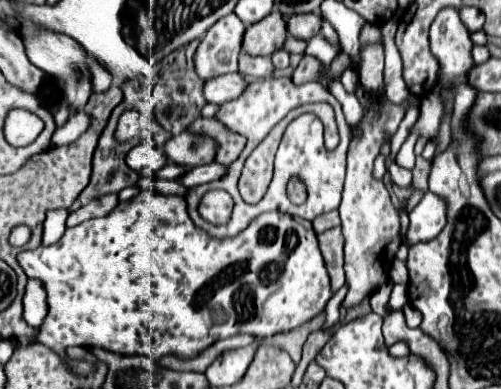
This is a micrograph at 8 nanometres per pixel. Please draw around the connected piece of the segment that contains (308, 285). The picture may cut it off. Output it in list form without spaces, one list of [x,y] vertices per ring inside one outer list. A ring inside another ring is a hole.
[[[142,189],[136,197],[132,197],[126,203],[118,203],[116,209],[112,213],[108,213],[106,217],[82,221],[76,227],[66,229],[66,233],[54,245],[18,253],[18,263],[24,269],[28,279],[38,279],[46,289],[46,301],[50,301],[50,307],[48,307],[48,315],[44,319],[44,331],[40,327],[36,339],[38,339],[38,343],[44,343],[48,349],[52,349],[58,355],[64,355],[66,347],[82,345],[82,347],[100,347],[100,349],[114,351],[120,355],[146,355],[152,361],[158,361],[164,355],[188,359],[188,357],[196,357],[200,351],[204,351],[218,339],[226,339],[236,333],[248,333],[252,337],[268,337],[268,335],[296,329],[296,327],[308,323],[310,319],[314,319],[318,313],[322,313],[326,303],[334,295],[332,287],[330,287],[330,277],[328,277],[328,271],[324,265],[324,257],[320,253],[318,239],[316,239],[316,233],[314,233],[310,221],[306,221],[302,217],[292,217],[286,213],[262,213],[240,235],[236,235],[232,239],[212,239],[208,233],[202,233],[200,229],[196,229],[196,225],[190,221],[188,213],[186,213],[184,197],[160,195],[160,193],[154,193],[148,189]]]

